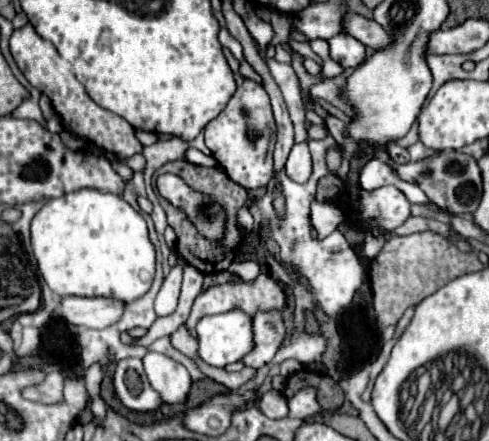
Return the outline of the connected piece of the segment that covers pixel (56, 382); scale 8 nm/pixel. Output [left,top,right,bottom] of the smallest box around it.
[22,370,64,404]

